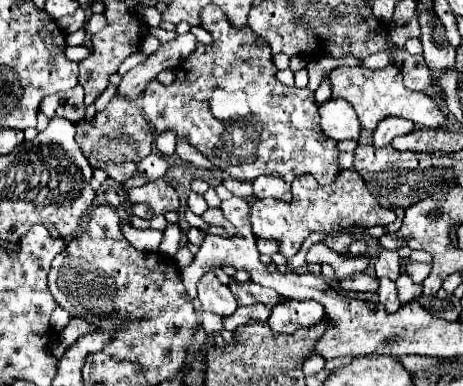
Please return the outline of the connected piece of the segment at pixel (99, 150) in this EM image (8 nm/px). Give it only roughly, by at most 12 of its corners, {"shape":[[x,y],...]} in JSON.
{"shape":[[114,96],[76,140],[92,168],[122,184],[152,152],[136,100]]}

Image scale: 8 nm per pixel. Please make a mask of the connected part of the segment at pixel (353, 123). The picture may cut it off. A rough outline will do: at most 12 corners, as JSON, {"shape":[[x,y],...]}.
{"shape":[[346,100],[318,104],[320,128],[334,140],[358,140],[360,124]]}

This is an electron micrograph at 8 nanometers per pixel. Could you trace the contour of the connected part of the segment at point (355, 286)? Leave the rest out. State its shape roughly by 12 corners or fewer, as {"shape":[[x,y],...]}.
{"shape":[[368,272],[340,282],[348,292],[378,292],[378,278]]}

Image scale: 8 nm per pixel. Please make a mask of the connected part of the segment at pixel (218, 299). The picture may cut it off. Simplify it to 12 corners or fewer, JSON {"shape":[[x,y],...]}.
{"shape":[[212,272],[200,278],[202,310],[230,316],[238,308]]}

